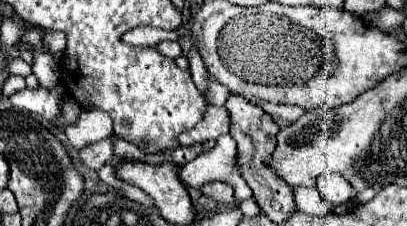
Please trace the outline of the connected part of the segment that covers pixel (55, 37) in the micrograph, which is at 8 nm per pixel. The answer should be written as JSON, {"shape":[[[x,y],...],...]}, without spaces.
{"shape":[[[47,32],[42,38],[44,47],[49,48],[51,52],[57,52],[57,50],[63,50],[65,44],[67,44],[67,38],[63,32]]]}

